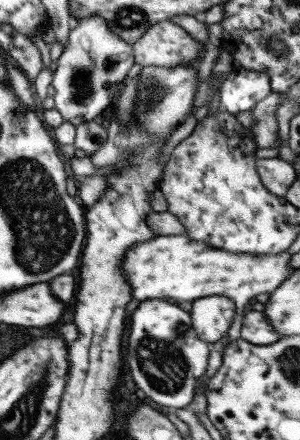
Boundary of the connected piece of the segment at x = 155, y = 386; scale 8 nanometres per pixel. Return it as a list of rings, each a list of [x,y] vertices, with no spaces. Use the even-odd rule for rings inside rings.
[[[164,300],[143,301],[129,317],[131,320],[124,361],[136,386],[145,393],[147,401],[163,410],[187,407],[193,401],[196,382],[208,367],[211,345],[201,341],[193,329],[190,313]]]

